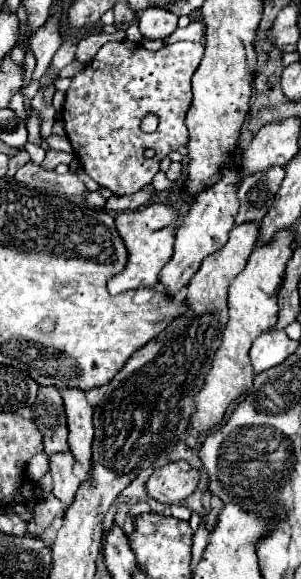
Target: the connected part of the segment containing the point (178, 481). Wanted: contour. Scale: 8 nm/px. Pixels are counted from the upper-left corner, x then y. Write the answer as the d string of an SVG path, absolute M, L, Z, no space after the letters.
M178 460L154 468L146 480L146 492L158 502L178 504L194 492L196 484L198 470L194 470L186 460Z

